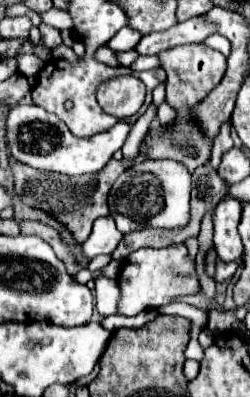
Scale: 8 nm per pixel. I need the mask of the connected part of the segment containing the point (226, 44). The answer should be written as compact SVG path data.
M210 35L210 37L206 37L202 43L204 43L206 47L212 47L212 49L224 53L224 55L230 53L230 41L228 41L226 37L222 37L222 35Z

